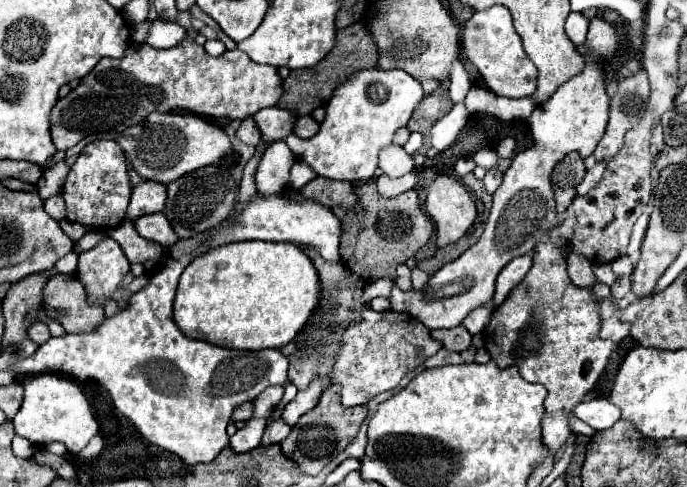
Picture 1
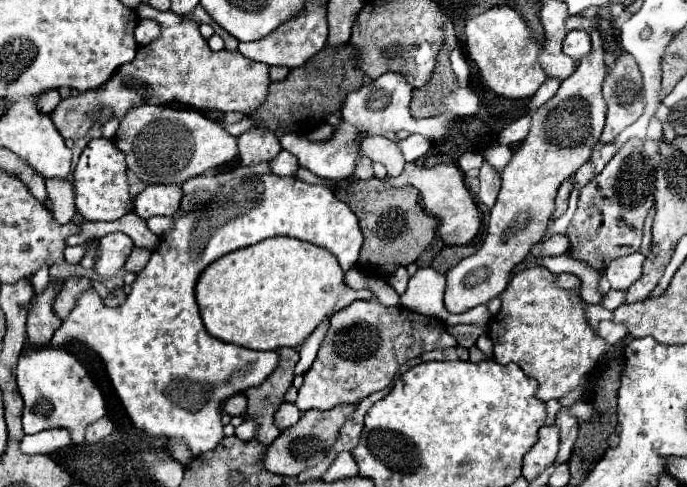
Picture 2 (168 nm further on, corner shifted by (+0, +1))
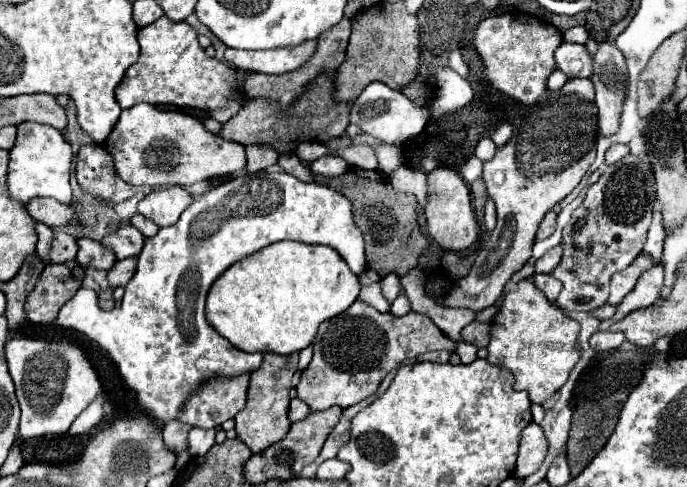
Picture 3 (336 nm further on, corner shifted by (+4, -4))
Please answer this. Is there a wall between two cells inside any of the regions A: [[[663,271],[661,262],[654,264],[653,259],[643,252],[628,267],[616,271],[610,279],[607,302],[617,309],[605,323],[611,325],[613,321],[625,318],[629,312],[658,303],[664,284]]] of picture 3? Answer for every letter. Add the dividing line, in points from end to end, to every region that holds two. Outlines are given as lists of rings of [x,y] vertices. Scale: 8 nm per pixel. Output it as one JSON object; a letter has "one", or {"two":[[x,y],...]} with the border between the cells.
{"A":{"two":[[654,264],[637,279],[632,291],[616,306]]}}

